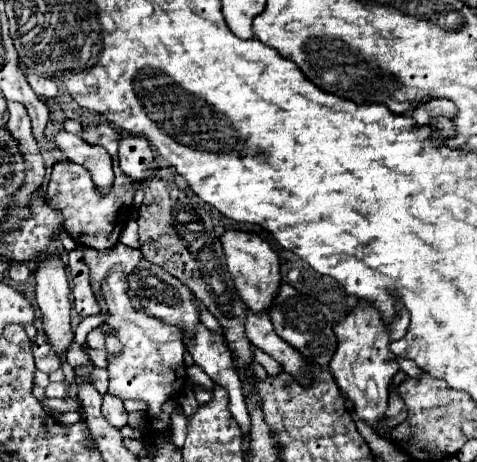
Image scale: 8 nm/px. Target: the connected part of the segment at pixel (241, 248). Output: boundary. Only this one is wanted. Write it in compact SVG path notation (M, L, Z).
M228 230L228 232L224 232L220 242L224 246L228 272L234 278L236 290L238 290L240 298L244 300L244 304L252 312L268 312L272 308L272 302L274 302L274 298L276 298L276 294L280 290L280 282L282 282L280 260L276 256L276 252L260 236L248 234L248 232Z

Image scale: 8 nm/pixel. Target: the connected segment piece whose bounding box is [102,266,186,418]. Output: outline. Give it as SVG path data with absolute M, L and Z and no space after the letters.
M120 266L112 268L102 282L102 294L108 306L108 326L114 328L116 338L124 344L120 356L108 356L108 392L120 400L142 400L150 406L148 416L158 416L164 402L182 392L184 388L184 342L182 332L176 326L164 324L162 320L136 310L128 298L128 280Z

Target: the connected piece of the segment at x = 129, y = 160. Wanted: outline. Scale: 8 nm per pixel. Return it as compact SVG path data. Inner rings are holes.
M132 134L122 136L118 144L118 162L124 174L134 180L144 180L148 166L154 164L154 152L150 148L150 142Z

